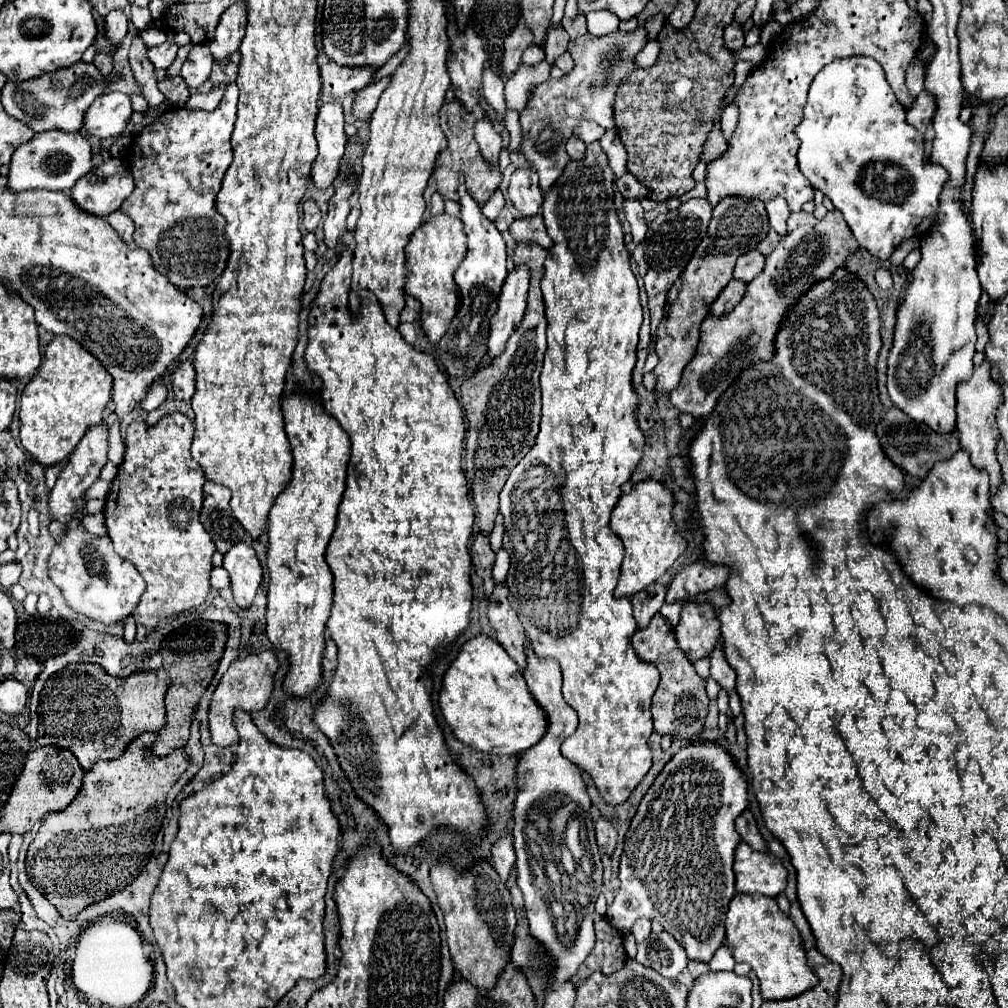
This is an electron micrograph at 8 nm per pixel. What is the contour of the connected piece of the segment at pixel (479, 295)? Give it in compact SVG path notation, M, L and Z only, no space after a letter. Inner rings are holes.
M461 177L461 185L459 185L459 197L461 197L461 201L459 201L461 221L465 225L469 249L453 277L459 287L461 305L459 305L457 315L453 317L447 333L439 339L437 353L439 353L441 367L449 377L467 379L479 369L479 365L485 361L485 355L487 355L489 319L493 317L493 313L497 309L497 297L499 297L501 285L507 277L507 265L505 265L507 255L505 255L505 241L503 241L501 233L497 231L495 223L491 223L489 219L483 217L479 203L467 193L463 177Z

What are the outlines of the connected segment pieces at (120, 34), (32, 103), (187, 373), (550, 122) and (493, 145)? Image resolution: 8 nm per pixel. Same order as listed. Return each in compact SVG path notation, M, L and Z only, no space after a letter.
M111 11L105 17L105 27L107 27L107 39L111 45L119 45L125 35L127 35L127 17L123 11Z
M79 61L71 67L59 69L57 73L45 73L43 77L29 79L23 83L7 81L1 91L1 103L11 117L25 123L35 133L45 133L51 129L77 133L83 127L83 117L87 107L97 95L105 93L105 89L107 89L107 83L97 71L97 67Z
M189 361L181 363L173 373L173 393L179 401L189 401L195 393L195 369Z
M643 27L633 33L615 31L605 37L595 37L587 33L569 43L569 53L575 61L573 71L561 79L547 79L545 83L535 87L533 99L527 103L525 111L521 111L521 125L525 133L521 151L531 161L533 169L539 173L539 185L543 193L547 193L551 185L555 185L555 181L569 163L565 143L569 141L575 125L579 125L583 119L591 119L605 129L615 127L615 91L621 85L623 77L635 69L633 57L643 49L645 43L647 33Z
M477 119L475 121L475 141L479 143L481 155L489 161L489 163L497 163L499 153L503 149L503 139L501 135L493 129L491 119Z

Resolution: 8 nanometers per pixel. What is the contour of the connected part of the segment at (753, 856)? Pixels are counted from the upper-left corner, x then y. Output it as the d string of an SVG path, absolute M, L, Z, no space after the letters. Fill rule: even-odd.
M739 843L735 851L735 887L739 893L761 893L777 897L787 887L787 869L775 855L755 851L747 843Z

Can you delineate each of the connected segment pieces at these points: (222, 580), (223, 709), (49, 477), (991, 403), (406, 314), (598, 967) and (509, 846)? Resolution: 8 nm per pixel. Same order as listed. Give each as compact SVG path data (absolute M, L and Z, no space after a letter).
M223 566L213 567L213 571L211 571L211 587L213 589L227 589L229 587L229 573L223 569Z
M261 651L261 653L251 653L245 659L237 659L227 673L223 675L217 691L213 693L211 709L209 709L209 729L211 729L211 739L217 747L229 747L239 743L239 735L231 725L233 711L243 709L247 713L257 713L259 709L265 709L271 691L273 691L273 677L279 669L279 661L273 651Z
M64 459L60 463L47 468L45 473L45 484L49 490L54 487L60 472L62 471L63 467L66 466L67 463L68 459Z
M985 359L981 365L973 369L973 375L967 381L959 383L957 389L957 433L961 439L963 449L971 453L971 463L979 469L985 469L991 477L991 493L997 493L1001 485L1001 467L995 457L995 443L999 437L997 429L997 409L1003 403L1003 391L999 391L999 385L991 379L991 365Z
M407 295L407 305L405 305L403 313L401 313L401 321L407 321L407 323L413 323L413 321L417 321L417 317L419 317L419 311L421 311L421 305L419 305L419 301L415 301L413 297L409 297L409 295Z
M601 919L595 923L595 935L597 935L597 941L595 941L593 951L585 959L585 965L571 979L571 983L575 987L583 979L587 979L593 971L611 975L611 973L619 971L627 961L627 953L623 949L623 935L619 931L615 931L607 919Z
M503 835L493 847L493 867L499 873L501 881L507 885L507 879L515 867L515 851L513 851L513 835Z

